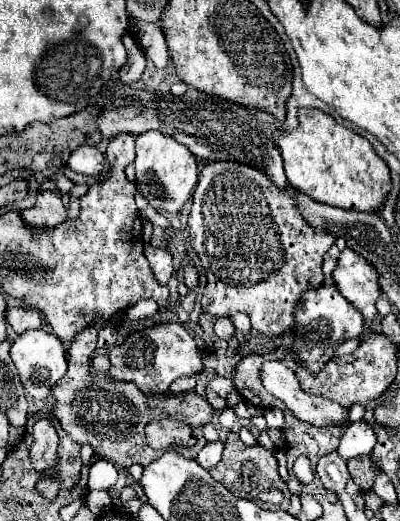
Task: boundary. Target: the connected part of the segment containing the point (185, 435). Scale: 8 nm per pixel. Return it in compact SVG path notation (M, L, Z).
M172 417L154 419L146 425L146 431L150 431L150 445L158 449L166 449L172 443L190 447L196 443L196 437L192 435L192 429L188 425L174 425Z

